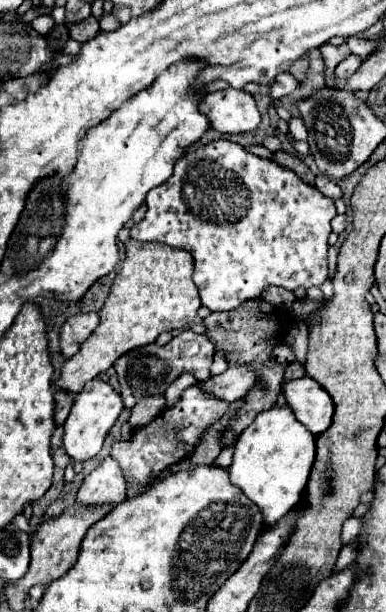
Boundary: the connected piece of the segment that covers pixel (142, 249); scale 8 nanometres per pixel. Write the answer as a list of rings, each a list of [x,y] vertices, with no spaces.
[[[129,239],[125,243],[125,255],[123,267],[117,273],[111,293],[99,313],[101,323],[97,331],[89,335],[77,355],[65,361],[61,367],[61,377],[53,381],[53,385],[61,391],[65,389],[67,393],[77,395],[87,381],[95,379],[99,373],[105,373],[113,361],[127,351],[153,343],[163,331],[175,331],[191,325],[197,309],[201,307],[197,287],[191,279],[193,259],[187,251]]]

